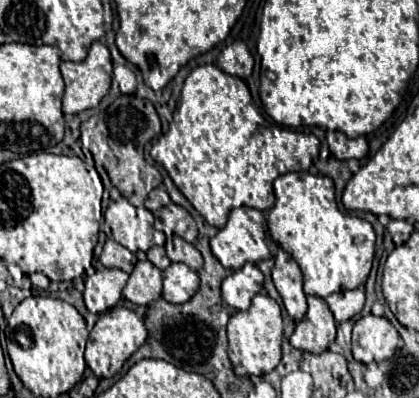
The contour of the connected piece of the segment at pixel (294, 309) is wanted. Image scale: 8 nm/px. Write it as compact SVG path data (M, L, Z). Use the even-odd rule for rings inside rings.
M278 249L276 265L272 269L274 285L284 301L286 311L292 319L300 321L306 315L306 295L302 291L302 271L298 263L284 251Z

